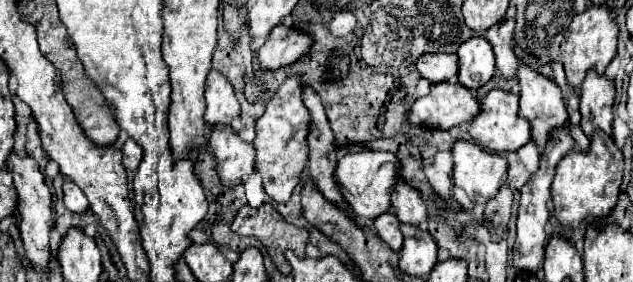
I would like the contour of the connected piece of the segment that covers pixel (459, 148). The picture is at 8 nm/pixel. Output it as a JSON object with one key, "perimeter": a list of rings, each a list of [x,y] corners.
{"perimeter":[[[457,140],[451,148],[451,158],[455,164],[453,182],[463,188],[469,198],[493,198],[507,178],[507,160],[473,142]]]}

